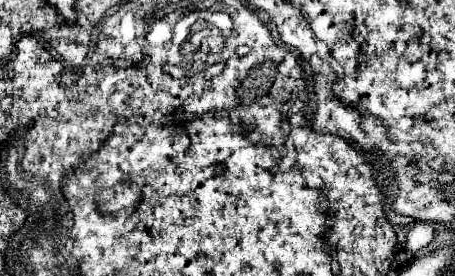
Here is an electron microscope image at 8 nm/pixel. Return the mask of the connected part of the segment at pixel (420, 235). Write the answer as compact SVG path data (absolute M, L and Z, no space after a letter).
M417 222L411 232L407 234L407 248L409 252L417 252L425 248L433 240L433 228L427 222Z

